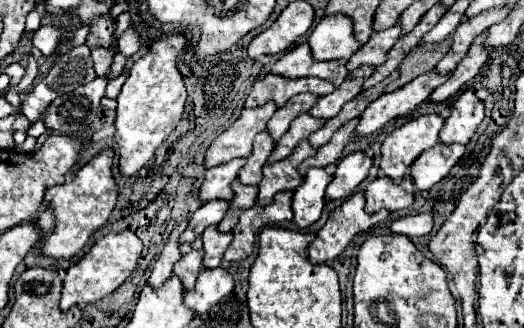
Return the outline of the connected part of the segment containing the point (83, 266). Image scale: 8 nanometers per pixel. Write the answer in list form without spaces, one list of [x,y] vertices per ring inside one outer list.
[[[123,230],[119,234],[111,232],[103,240],[95,242],[91,250],[67,270],[63,280],[63,292],[61,292],[61,310],[69,310],[73,304],[81,304],[81,306],[91,304],[115,292],[135,270],[141,250],[143,244],[131,230]]]

